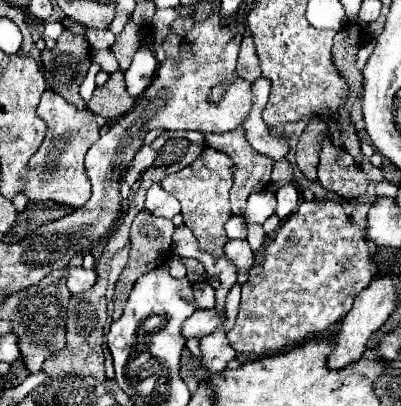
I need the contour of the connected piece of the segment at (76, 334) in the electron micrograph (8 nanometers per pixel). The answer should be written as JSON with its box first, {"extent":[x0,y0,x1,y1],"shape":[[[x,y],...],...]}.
{"extent":[44,144,202,380],"shape":[[[190,144],[186,156],[182,158],[182,162],[176,162],[172,166],[166,166],[166,168],[158,168],[158,166],[152,166],[148,168],[142,178],[140,178],[140,186],[138,190],[134,192],[134,198],[132,198],[132,206],[128,208],[126,216],[124,216],[124,222],[120,224],[120,228],[106,240],[106,246],[104,246],[104,252],[102,256],[98,258],[94,270],[98,274],[98,280],[94,284],[94,288],[90,288],[88,292],[84,292],[82,296],[70,296],[70,302],[68,302],[68,324],[66,324],[66,346],[58,352],[52,352],[48,358],[46,358],[46,364],[44,364],[44,370],[52,376],[52,378],[64,378],[68,374],[78,374],[78,376],[92,376],[96,380],[106,380],[106,372],[104,372],[104,352],[102,352],[102,342],[104,342],[104,324],[106,324],[106,286],[108,286],[108,274],[110,274],[110,260],[112,256],[124,248],[128,244],[128,230],[130,230],[130,224],[132,224],[132,218],[144,210],[144,198],[146,198],[146,190],[160,182],[162,178],[166,178],[168,174],[172,172],[178,172],[186,166],[190,166],[202,152],[202,146],[196,146],[196,144]]]}

